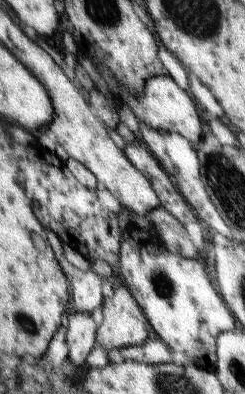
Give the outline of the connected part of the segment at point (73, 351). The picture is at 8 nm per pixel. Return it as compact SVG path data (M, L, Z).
M74 313L69 315L68 320L68 358L73 365L81 366L96 344L97 324L91 313Z

